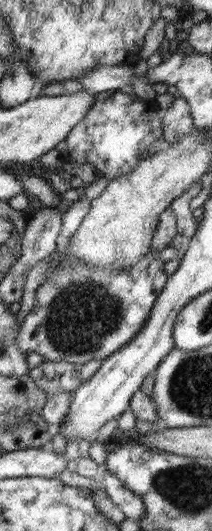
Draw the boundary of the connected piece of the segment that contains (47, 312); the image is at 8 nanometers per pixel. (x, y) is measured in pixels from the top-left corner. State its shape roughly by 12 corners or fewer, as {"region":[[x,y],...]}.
{"region":[[65,256],[16,347],[77,365],[143,330],[169,275]]}

